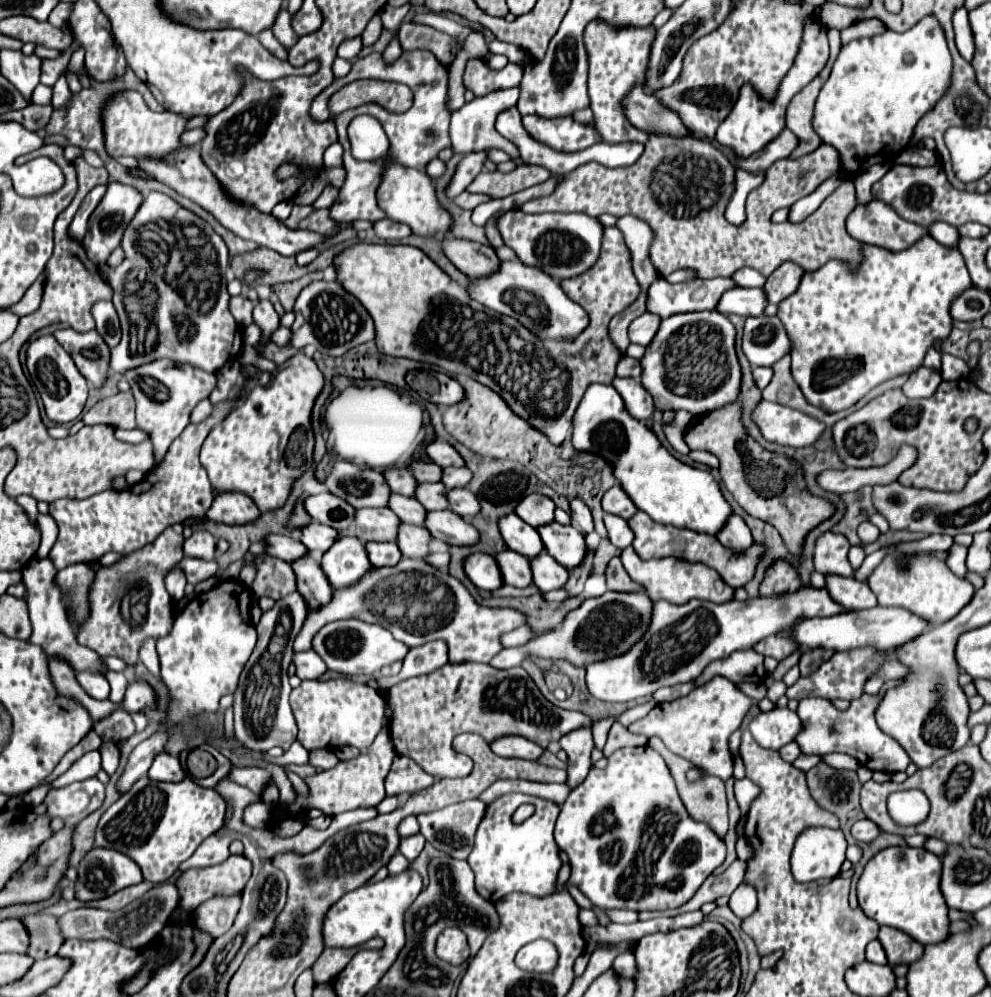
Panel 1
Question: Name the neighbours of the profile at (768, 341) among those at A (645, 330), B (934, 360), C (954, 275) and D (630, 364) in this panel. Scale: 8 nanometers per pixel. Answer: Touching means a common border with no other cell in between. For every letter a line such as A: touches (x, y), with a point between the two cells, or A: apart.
A: apart
B: apart
C: touches (787, 333)
D: apart

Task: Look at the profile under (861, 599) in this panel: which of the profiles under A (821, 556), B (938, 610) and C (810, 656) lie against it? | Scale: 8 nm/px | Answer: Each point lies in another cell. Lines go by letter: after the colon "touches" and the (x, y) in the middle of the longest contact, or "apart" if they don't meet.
A: touches (839, 575)
B: touches (873, 592)
C: apart

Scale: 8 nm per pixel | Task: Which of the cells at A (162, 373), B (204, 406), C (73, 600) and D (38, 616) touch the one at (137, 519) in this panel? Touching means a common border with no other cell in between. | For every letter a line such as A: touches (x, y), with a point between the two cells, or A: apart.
A: touches (171, 443)
B: touches (204, 418)
C: touches (74, 564)
D: touches (52, 563)

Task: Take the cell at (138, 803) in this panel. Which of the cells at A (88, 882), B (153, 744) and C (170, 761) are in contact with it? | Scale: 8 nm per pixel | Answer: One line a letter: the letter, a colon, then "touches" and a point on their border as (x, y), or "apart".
A: touches (124, 855)
B: touches (134, 782)
C: touches (165, 781)

